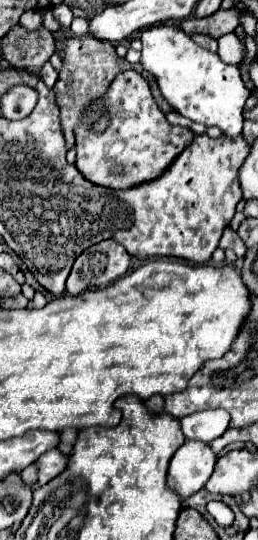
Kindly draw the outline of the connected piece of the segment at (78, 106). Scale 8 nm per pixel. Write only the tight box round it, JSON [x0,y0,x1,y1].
[54,38,130,146]

